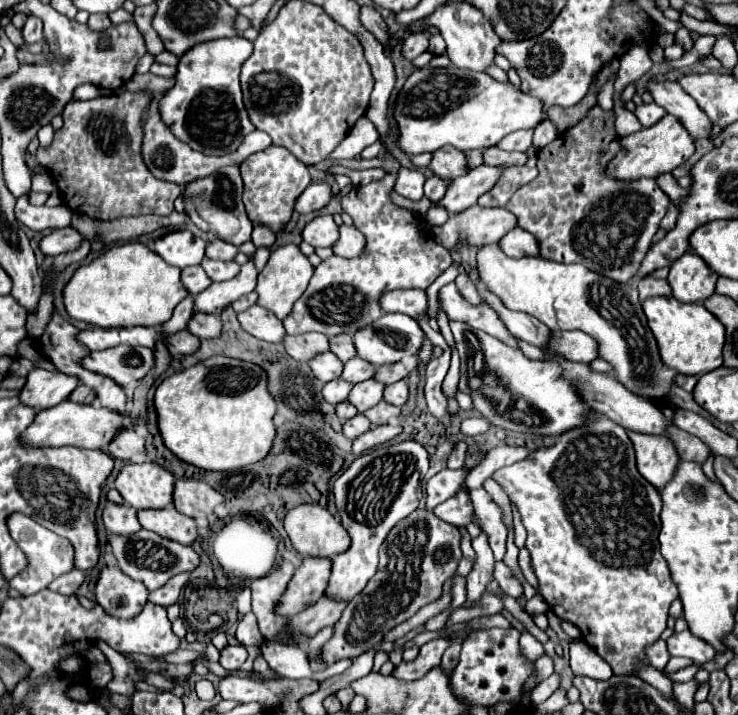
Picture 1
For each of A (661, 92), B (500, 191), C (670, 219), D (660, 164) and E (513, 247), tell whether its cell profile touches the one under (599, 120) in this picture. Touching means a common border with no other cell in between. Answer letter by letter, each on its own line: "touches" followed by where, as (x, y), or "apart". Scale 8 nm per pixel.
A: apart
B: touches (522, 185)
C: touches (665, 214)
D: touches (618, 179)
E: touches (530, 234)

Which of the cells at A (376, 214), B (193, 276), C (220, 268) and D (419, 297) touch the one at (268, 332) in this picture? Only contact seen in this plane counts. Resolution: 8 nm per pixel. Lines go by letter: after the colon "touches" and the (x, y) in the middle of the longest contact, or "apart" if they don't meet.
A: touches (283, 327)
B: apart
C: apart
D: apart

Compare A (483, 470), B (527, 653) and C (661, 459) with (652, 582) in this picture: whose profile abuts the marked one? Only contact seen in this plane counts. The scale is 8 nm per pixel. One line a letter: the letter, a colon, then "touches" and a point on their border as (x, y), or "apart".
A: touches (510, 464)
B: apart
C: touches (636, 463)

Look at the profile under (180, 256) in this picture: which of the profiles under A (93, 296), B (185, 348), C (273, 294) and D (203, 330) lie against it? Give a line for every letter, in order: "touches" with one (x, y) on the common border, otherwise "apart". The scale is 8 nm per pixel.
A: touches (164, 260)
B: apart
C: apart
D: apart

